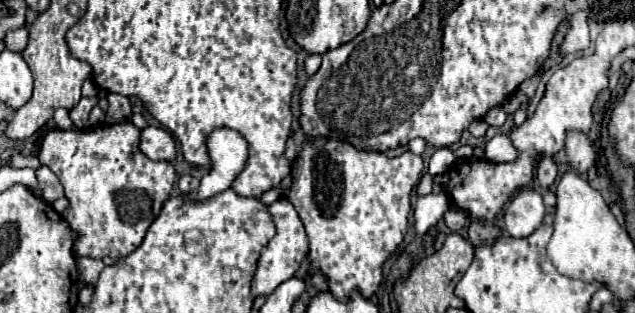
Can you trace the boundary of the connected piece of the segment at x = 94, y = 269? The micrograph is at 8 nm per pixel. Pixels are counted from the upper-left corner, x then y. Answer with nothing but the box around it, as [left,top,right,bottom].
[78,258,104,284]

